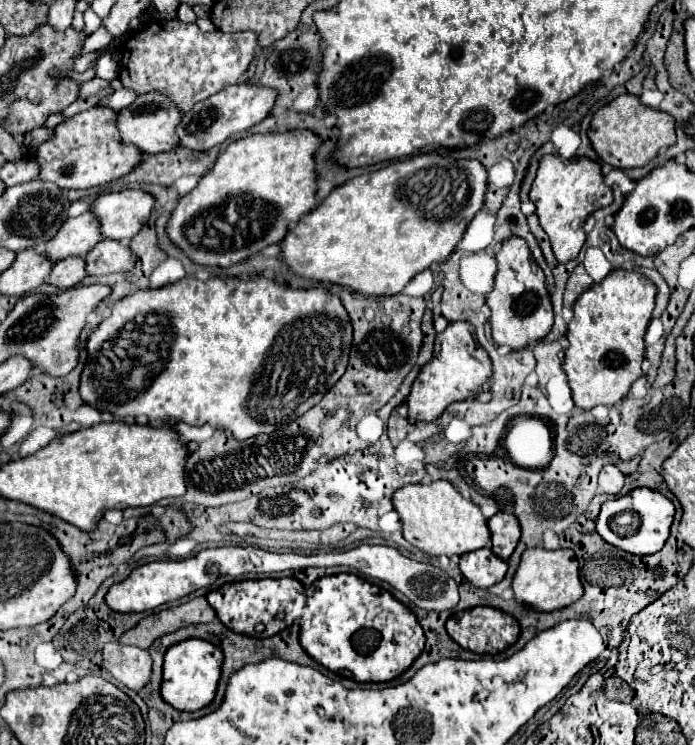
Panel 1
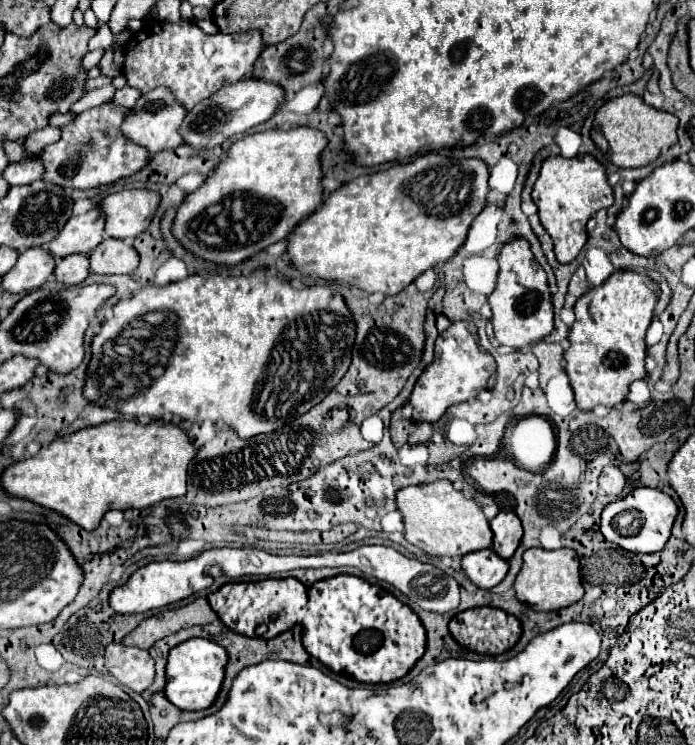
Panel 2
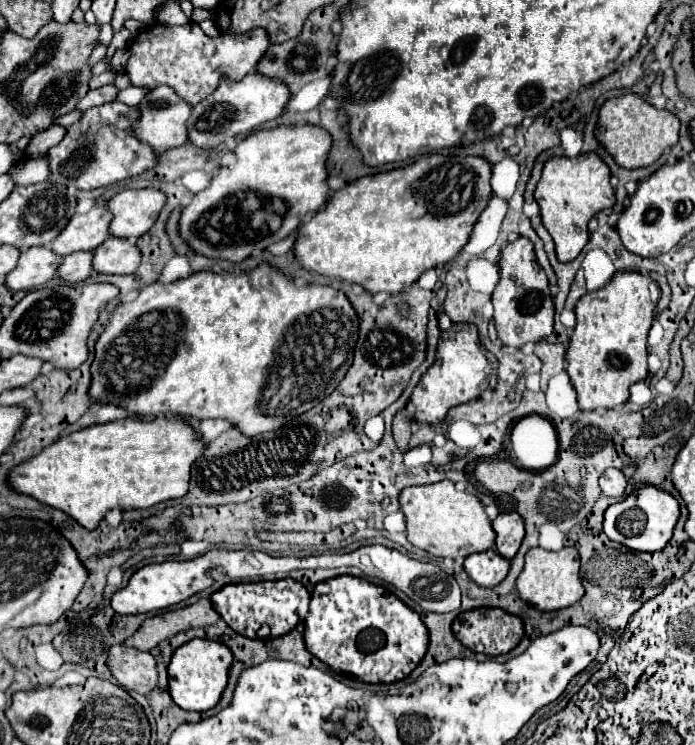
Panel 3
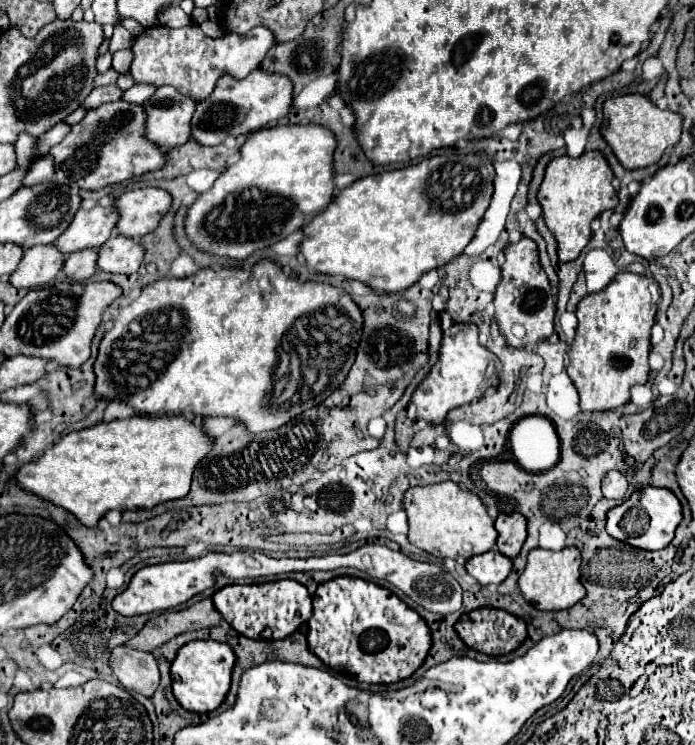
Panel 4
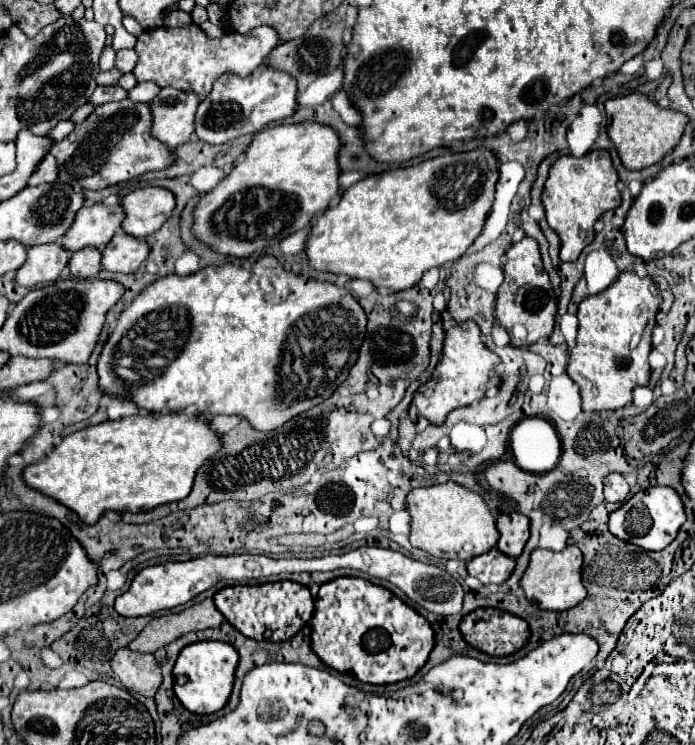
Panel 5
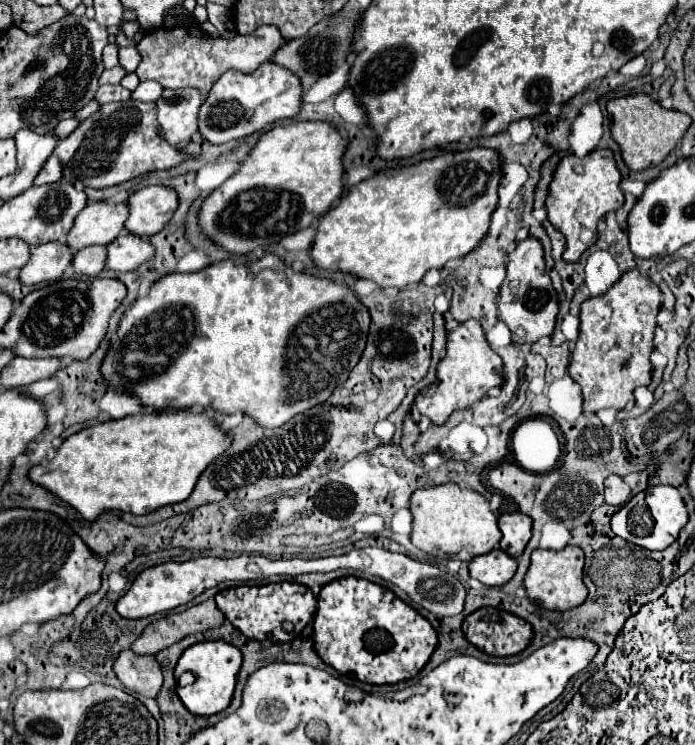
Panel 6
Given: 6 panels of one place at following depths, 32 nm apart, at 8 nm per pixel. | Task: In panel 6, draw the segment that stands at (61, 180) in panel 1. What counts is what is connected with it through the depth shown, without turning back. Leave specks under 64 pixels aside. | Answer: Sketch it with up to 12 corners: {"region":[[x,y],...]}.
{"region":[[152,102],[102,104],[54,148],[100,190],[186,160]]}

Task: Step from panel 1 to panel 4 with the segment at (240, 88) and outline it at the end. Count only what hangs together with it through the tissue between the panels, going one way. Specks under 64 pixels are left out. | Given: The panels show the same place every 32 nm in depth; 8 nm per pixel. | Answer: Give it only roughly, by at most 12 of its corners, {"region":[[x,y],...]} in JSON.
{"region":[[222,76],[196,104],[192,138],[218,146],[290,112],[292,82]]}

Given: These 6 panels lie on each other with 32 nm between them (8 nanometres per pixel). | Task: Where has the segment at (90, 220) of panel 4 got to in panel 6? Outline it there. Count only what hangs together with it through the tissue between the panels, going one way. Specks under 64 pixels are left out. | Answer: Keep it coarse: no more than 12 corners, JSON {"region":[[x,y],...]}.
{"region":[[92,202],[66,236],[74,252],[124,230],[126,204]]}

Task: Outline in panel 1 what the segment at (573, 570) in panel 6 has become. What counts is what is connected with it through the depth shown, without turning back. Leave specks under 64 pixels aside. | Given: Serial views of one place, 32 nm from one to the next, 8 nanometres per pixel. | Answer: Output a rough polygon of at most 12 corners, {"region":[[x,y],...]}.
{"region":[[530,548],[514,600],[540,612],[582,596],[572,550]]}

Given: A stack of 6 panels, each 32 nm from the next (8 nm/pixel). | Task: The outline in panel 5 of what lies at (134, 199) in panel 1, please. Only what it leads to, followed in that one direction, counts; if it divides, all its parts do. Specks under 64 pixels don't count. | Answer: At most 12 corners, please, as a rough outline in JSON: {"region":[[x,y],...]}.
{"region":[[138,188],[122,196],[122,232],[146,238],[174,210],[174,194]]}

